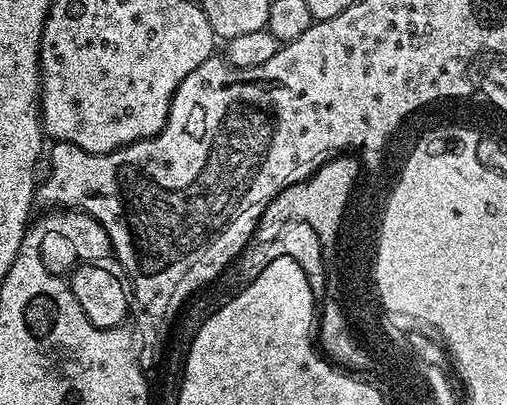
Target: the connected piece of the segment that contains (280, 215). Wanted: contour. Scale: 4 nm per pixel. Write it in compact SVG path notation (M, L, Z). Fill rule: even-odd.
M349 153L331 157L323 167L319 167L313 175L300 180L296 185L288 185L279 195L261 208L262 216L258 219L258 228L254 235L266 245L273 244L274 239L289 223L312 225L316 229L316 237L322 235L326 243L334 243L335 228L338 227L339 215L344 209L352 189L360 179L360 168L353 155Z

